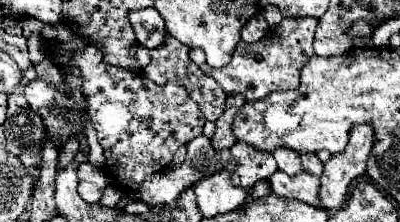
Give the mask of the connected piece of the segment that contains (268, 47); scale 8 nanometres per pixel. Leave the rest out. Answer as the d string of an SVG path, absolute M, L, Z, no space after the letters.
M284 18L278 26L270 28L268 34L254 44L238 42L232 60L224 68L210 68L204 52L200 48L190 50L190 58L200 70L212 76L228 94L242 94L248 102L266 98L276 90L296 90L300 86L300 70L306 64L306 58L314 56L312 40L314 30L318 26L318 18Z

